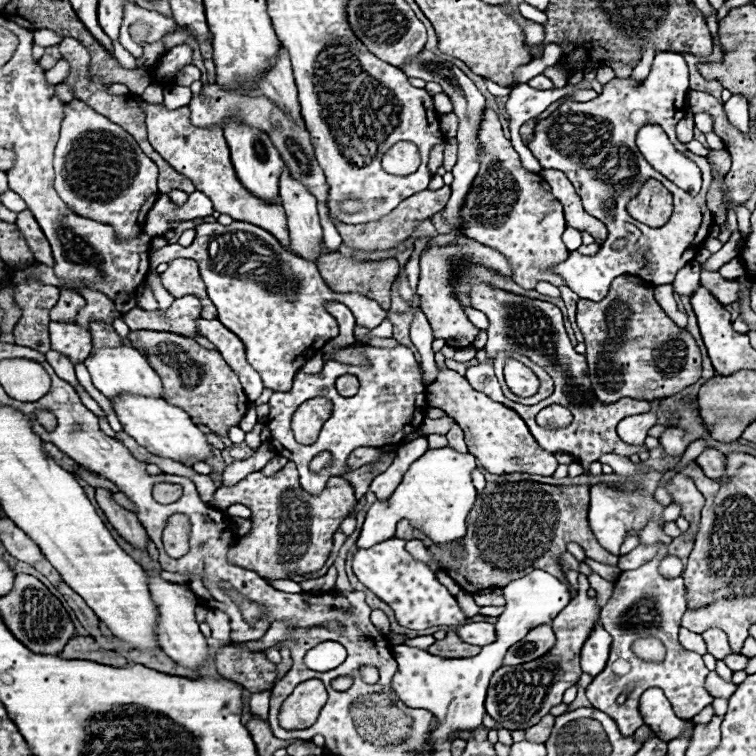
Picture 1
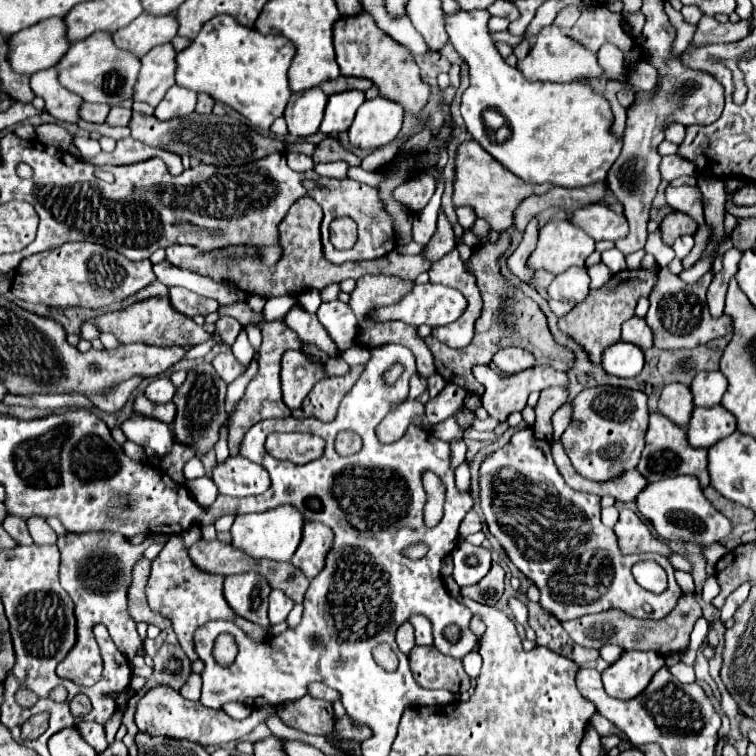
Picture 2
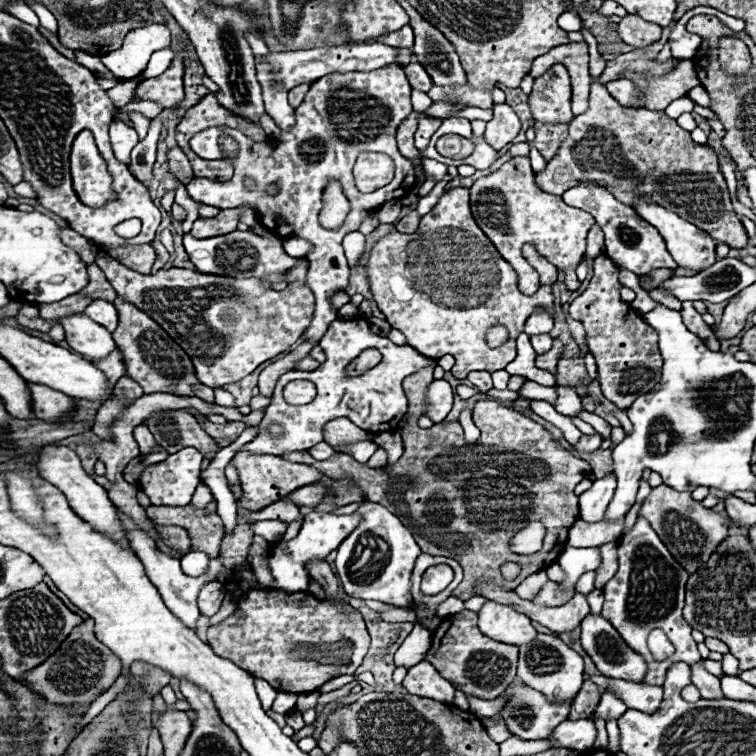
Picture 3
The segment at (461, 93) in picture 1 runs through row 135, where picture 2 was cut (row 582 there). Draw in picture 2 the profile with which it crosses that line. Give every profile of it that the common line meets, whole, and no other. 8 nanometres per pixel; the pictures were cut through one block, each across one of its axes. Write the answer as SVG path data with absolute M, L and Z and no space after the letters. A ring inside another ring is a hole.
M460 542L452 552L454 558L454 580L460 586L478 584L490 572L490 550L484 546L472 546L468 542Z

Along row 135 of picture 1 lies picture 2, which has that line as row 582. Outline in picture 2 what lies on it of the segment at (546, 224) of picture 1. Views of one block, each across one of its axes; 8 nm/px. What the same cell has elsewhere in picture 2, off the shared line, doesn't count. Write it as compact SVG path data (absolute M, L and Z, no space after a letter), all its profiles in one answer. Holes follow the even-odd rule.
M492 564L492 570L480 584L462 588L462 592L466 598L472 598L480 604L496 604L504 592L504 570L500 568L500 564Z

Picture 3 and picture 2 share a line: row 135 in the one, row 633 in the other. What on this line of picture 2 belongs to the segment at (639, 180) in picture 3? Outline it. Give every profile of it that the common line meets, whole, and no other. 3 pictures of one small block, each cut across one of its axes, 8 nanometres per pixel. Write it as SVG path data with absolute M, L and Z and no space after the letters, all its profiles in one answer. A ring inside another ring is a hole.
M690 594L682 596L676 608L666 618L660 620L640 620L624 614L622 610L606 610L570 622L562 622L562 626L568 632L568 636L584 648L602 648L606 644L618 644L622 650L654 650L660 656L666 656L670 652L682 652L688 646L692 626L700 618L700 614L702 614L700 606L696 598Z

